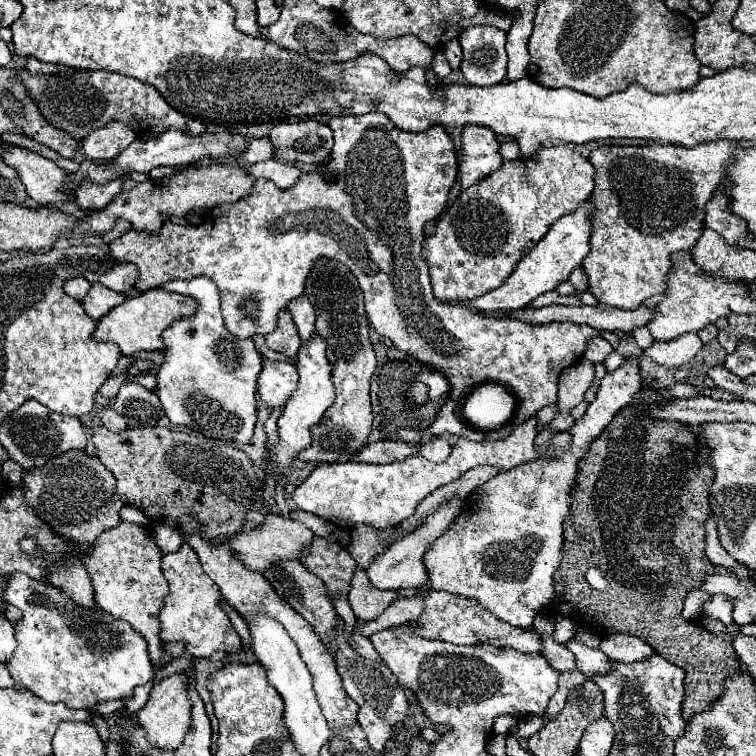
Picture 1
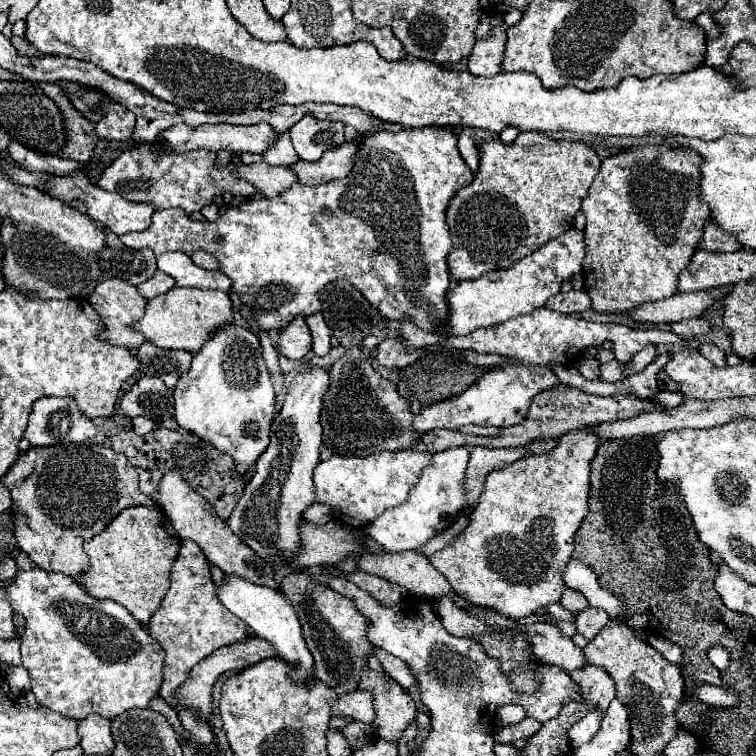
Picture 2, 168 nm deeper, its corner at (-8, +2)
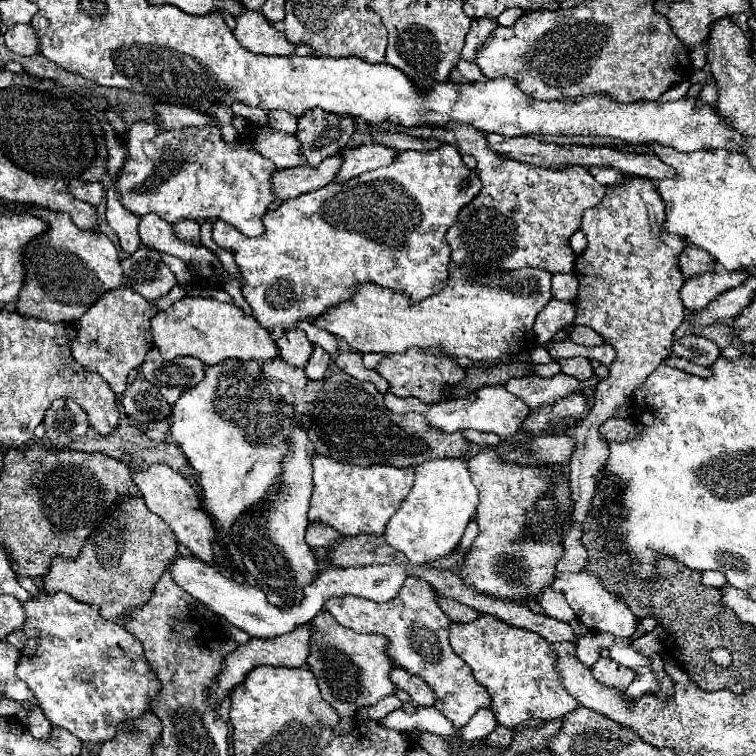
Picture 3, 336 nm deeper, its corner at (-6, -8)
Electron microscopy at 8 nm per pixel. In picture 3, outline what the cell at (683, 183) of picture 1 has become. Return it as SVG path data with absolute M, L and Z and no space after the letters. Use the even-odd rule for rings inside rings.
M629 176L621 184L607 186L607 192L603 200L595 208L587 208L583 212L583 226L587 238L587 248L583 254L577 256L573 276L579 280L579 292L575 298L577 316L575 324L583 324L599 332L607 344L611 344L617 352L615 362L609 366L611 374L599 382L593 394L593 406L589 418L585 418L575 430L569 430L567 434L575 438L577 448L573 458L569 460L569 480L573 488L573 514L571 514L571 530L563 538L565 554L557 562L557 574L561 572L581 572L587 562L587 550L581 546L581 524L585 516L591 510L591 498L597 488L597 476L603 472L603 466L609 458L609 446L599 438L599 426L615 416L617 410L629 408L633 404L633 394L639 384L647 380L647 376L673 354L673 330L683 322L685 318L685 306L679 298L679 288L683 286L683 274L679 270L679 256L685 248L685 238L679 234L671 234L663 230L665 222L665 206L663 198L659 196L659 190L655 190L655 184L641 176Z

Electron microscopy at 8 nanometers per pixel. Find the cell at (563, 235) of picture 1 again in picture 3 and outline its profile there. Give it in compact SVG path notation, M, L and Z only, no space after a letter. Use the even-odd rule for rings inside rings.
M451 262L445 288L419 304L411 304L403 292L363 284L351 300L327 310L313 324L341 336L351 348L363 354L405 354L409 348L421 348L429 354L499 360L501 356L535 346L533 322L553 298L551 278L553 274L541 268L481 274L469 266Z

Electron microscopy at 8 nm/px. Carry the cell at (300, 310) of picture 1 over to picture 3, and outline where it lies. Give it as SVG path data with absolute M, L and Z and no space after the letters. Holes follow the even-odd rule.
M313 346L313 354L305 366L305 374L309 380L323 380L325 378L325 372L327 372L327 366L329 366L329 360L331 360L331 354L327 354L321 346Z

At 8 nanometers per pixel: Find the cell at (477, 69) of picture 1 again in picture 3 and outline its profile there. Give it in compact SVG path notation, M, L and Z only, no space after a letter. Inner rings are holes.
M461 60L461 62L457 64L457 70L461 72L461 76L463 76L467 82L479 82L479 80L483 80L483 72L481 72L481 68L479 68L477 64L469 64L469 62Z

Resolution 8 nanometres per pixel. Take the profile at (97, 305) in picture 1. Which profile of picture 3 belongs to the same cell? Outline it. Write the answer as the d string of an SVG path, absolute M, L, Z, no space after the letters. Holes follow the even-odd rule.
M115 288L105 292L79 320L77 320L77 340L71 344L71 354L83 366L89 366L91 372L101 374L117 394L127 388L129 374L139 368L145 360L145 354L153 348L149 320L159 310L149 306L149 302L133 292L131 288Z

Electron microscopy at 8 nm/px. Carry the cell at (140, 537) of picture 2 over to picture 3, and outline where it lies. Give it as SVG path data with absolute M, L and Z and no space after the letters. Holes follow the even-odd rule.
M123 498L119 502L119 506L115 506L111 510L111 514L107 514L97 524L97 528L91 532L79 558L75 558L75 560L57 558L57 562L53 562L49 574L45 576L45 590L49 594L67 592L79 602L95 604L101 608L103 618L119 622L123 618L123 614L127 614L127 610L143 608L151 600L155 582L161 578L163 570L171 564L171 560L177 558L175 554L179 554L179 552L177 552L177 540L175 540L173 530L145 506L143 498Z

